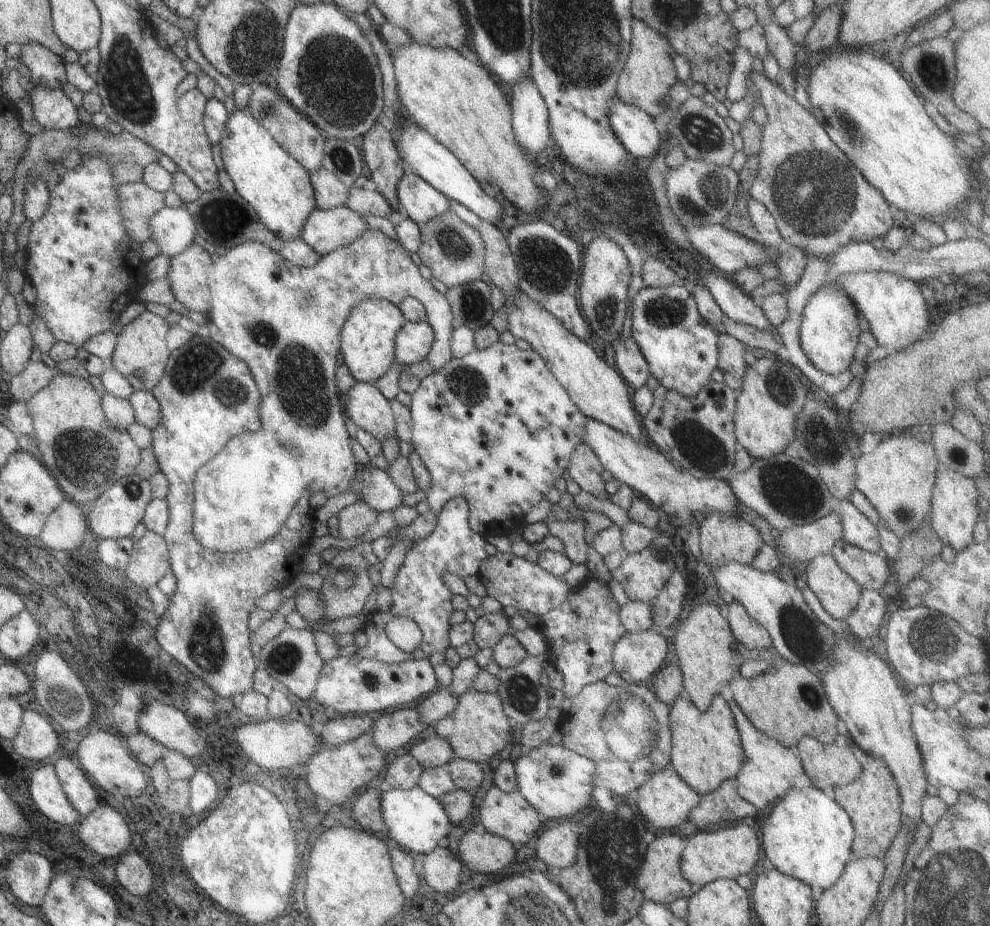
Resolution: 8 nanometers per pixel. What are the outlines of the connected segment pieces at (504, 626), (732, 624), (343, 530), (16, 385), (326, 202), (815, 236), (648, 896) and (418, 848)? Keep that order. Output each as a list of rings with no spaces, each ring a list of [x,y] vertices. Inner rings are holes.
[[[500,610],[494,613],[485,613],[477,617],[472,624],[472,641],[479,649],[485,647],[492,648],[496,642],[501,640],[503,635],[508,634],[510,631],[509,623],[509,619]]]
[[[731,601],[727,606],[728,627],[737,642],[748,649],[771,648],[772,644],[768,632],[745,612],[742,604]]]
[[[355,501],[337,512],[340,538],[360,537],[375,522],[377,511],[363,501]]]
[[[29,359],[17,374],[10,376],[9,390],[13,400],[26,402],[38,390],[47,386],[55,373],[43,362]]]
[[[317,167],[309,176],[317,209],[332,209],[344,204],[348,188],[332,172]]]
[[[750,70],[746,75],[745,83],[746,94],[743,98],[750,97],[747,88],[749,83],[752,83],[753,88],[757,90],[757,95],[752,96],[752,98],[755,98],[752,105],[754,107],[756,104],[761,104],[767,114],[767,122],[765,122],[762,126],[762,139],[760,140],[760,149],[757,154],[758,169],[755,178],[751,181],[748,193],[751,199],[760,202],[772,216],[783,243],[795,245],[797,248],[803,250],[803,252],[806,253],[806,256],[809,257],[809,260],[806,261],[805,266],[803,267],[800,280],[798,280],[797,284],[791,287],[789,291],[783,294],[786,298],[786,308],[791,308],[795,314],[800,314],[803,305],[807,302],[811,293],[814,293],[819,288],[819,285],[827,282],[828,280],[828,257],[837,251],[839,247],[842,247],[851,241],[869,242],[871,238],[882,238],[882,236],[885,236],[885,233],[892,227],[893,214],[895,214],[896,210],[885,202],[885,199],[879,194],[879,192],[877,192],[870,184],[865,182],[865,179],[860,175],[860,172],[853,166],[853,164],[849,162],[849,159],[839,150],[839,148],[835,146],[835,144],[833,144],[833,142],[831,142],[831,139],[828,137],[825,129],[819,124],[818,120],[814,117],[811,111],[803,109],[803,107],[794,100],[794,97],[787,96],[787,94],[782,91],[782,88],[778,86],[777,82],[770,82],[763,73],[757,74],[756,72]]]
[[[661,832],[646,846],[640,869],[634,878],[634,885],[641,892],[643,900],[668,906],[676,898],[687,900],[695,887],[691,886],[682,876],[679,868],[680,852],[683,850],[682,838],[677,834]]]
[[[417,786],[410,789],[382,787],[380,815],[387,827],[389,838],[409,852],[419,852],[424,855],[431,852],[443,836],[448,837],[451,825],[453,825],[441,803],[435,797],[425,794]]]

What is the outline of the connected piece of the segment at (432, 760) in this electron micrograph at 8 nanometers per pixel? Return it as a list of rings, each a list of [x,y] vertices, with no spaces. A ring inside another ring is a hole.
[[[431,735],[428,738],[419,740],[417,744],[413,744],[407,754],[424,769],[425,767],[444,766],[453,758],[453,751],[444,738]]]

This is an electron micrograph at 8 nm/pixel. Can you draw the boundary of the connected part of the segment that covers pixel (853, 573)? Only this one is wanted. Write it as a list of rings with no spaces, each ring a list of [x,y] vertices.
[[[844,540],[835,541],[829,553],[839,568],[863,589],[878,592],[891,578],[889,560],[882,553],[864,551],[847,544]]]

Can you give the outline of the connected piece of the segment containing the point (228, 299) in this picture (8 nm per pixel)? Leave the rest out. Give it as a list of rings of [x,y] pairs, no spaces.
[[[367,229],[357,239],[350,242],[348,245],[336,248],[334,251],[324,254],[319,262],[316,262],[310,267],[296,267],[283,260],[282,256],[278,255],[273,246],[267,246],[255,241],[245,241],[229,247],[225,254],[221,254],[217,259],[207,267],[206,283],[208,288],[208,314],[209,320],[213,326],[219,330],[221,342],[219,344],[235,355],[237,359],[242,360],[248,367],[254,383],[256,384],[258,393],[260,394],[260,429],[253,432],[242,432],[241,435],[235,435],[230,438],[205,464],[202,464],[196,471],[192,480],[192,491],[194,496],[193,501],[193,520],[192,520],[192,535],[200,545],[212,551],[228,553],[233,551],[242,551],[243,549],[252,549],[258,547],[262,542],[269,540],[285,522],[285,519],[290,515],[291,509],[298,502],[300,497],[308,491],[309,493],[322,491],[327,499],[335,496],[340,492],[347,492],[350,488],[351,479],[358,466],[353,453],[349,447],[349,434],[345,429],[345,418],[342,412],[341,394],[339,394],[334,383],[334,374],[337,368],[337,353],[340,352],[340,328],[345,322],[349,311],[357,303],[361,303],[365,299],[383,299],[391,304],[397,306],[402,302],[403,298],[411,297],[418,300],[425,311],[425,321],[430,324],[433,331],[433,340],[430,344],[430,349],[425,355],[425,360],[437,370],[442,367],[452,357],[450,351],[449,339],[452,334],[452,310],[447,302],[447,299],[440,294],[429,281],[423,279],[419,275],[417,266],[409,259],[407,251],[398,243],[397,239],[385,236],[379,230]]]

